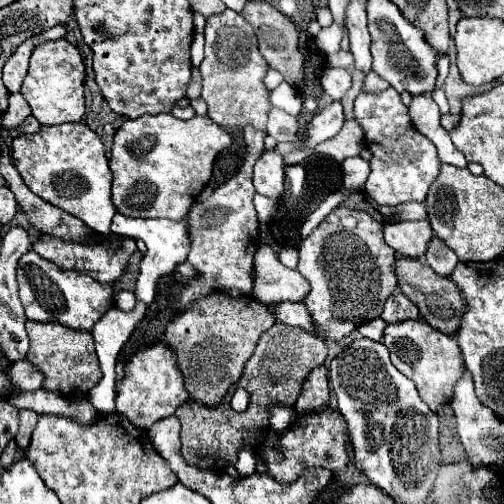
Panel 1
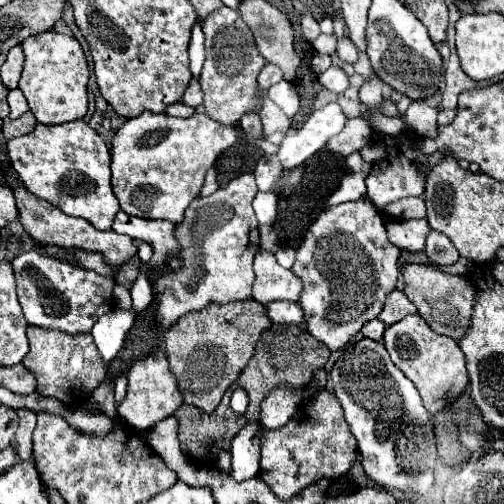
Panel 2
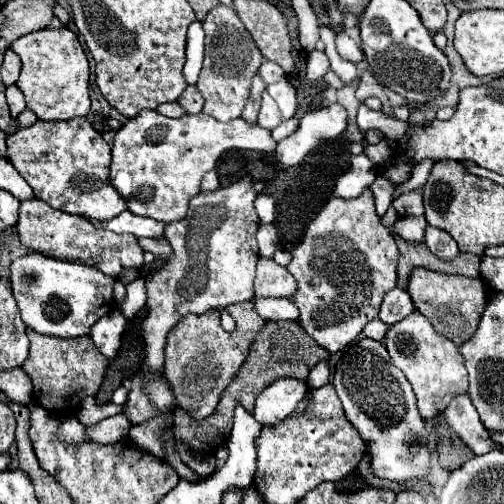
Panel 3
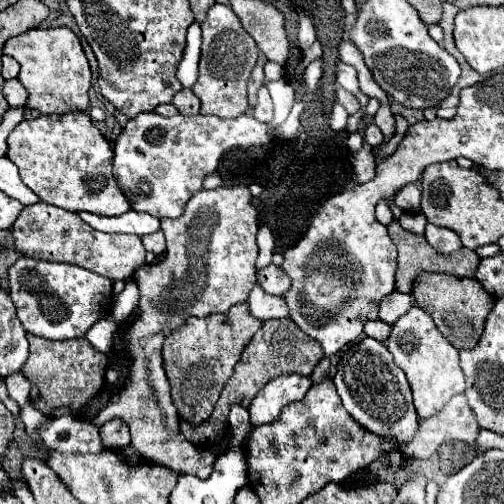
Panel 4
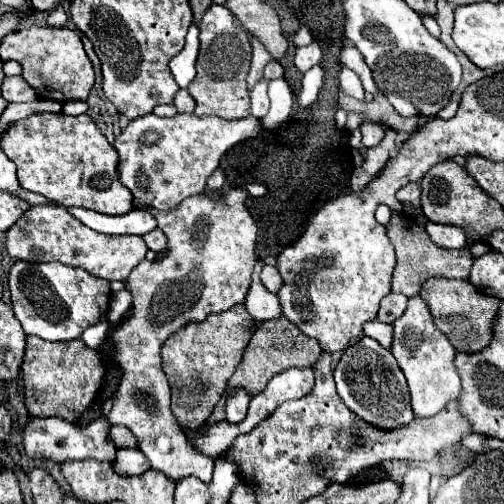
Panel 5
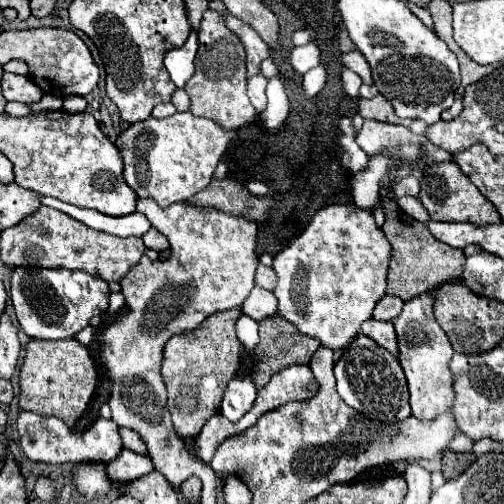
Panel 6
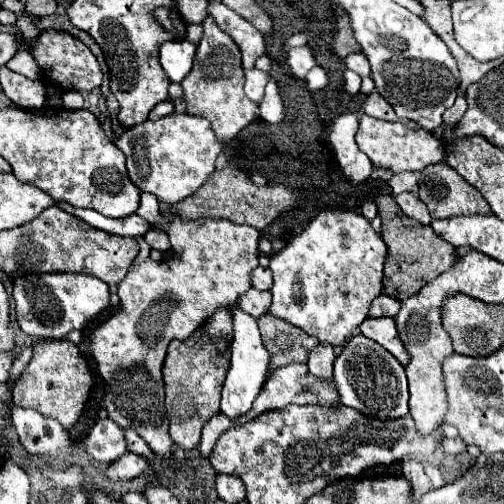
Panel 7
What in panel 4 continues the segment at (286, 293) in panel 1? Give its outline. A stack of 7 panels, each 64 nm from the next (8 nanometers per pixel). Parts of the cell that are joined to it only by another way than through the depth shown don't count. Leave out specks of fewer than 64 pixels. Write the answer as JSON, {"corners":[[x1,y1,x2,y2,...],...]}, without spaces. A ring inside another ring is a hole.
{"corners":[[270,264,258,272,258,282,268,294,274,294,274,296,282,296,292,284,288,280,288,276,282,272,282,268,274,266,274,264]]}

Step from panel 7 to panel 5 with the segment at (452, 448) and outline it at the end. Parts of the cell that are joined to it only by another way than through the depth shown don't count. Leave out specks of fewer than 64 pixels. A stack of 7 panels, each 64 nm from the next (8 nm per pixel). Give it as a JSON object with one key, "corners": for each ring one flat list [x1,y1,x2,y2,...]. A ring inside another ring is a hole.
{"corners":[[468,434,468,436,464,436,464,440,460,440,460,444,464,446,464,448,468,448,468,450,475,452,477,454,484,452,484,443,487,437,481,434]]}

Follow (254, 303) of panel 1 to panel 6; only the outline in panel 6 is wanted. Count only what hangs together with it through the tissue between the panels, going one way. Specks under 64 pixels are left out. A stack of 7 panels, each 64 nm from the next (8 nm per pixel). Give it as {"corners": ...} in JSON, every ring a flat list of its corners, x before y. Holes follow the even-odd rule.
{"corners":[[240,308,208,316,194,332,172,336,164,348,162,378,168,388,168,410,174,430,182,440,194,440,210,416,218,414,224,388,234,376,240,360,240,342,234,332,234,322]]}

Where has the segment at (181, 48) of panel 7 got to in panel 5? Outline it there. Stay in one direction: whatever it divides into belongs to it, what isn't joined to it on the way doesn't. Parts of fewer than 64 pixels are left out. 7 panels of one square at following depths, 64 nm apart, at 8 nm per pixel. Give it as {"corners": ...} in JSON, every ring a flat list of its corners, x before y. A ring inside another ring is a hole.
{"corners":[[190,26,188,36,186,36,186,44,184,50,180,50,172,60,170,60,170,70,172,72,196,72,194,64,196,64,196,56,198,56,198,26]]}

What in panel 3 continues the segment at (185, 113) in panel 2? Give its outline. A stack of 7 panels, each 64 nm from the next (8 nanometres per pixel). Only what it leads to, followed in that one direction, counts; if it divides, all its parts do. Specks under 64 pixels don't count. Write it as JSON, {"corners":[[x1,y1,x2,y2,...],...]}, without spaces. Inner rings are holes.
{"corners":[[168,102,168,104,160,104,158,106,158,112,164,114,164,116,170,116,170,118,180,118,184,116,184,110,178,102]]}

